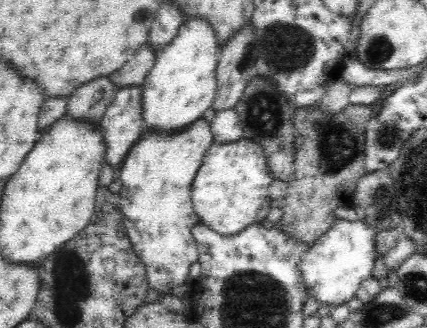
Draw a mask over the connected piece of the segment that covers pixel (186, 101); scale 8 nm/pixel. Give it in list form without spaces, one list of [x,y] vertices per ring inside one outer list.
[[[192,17],[180,25],[166,47],[155,51],[156,62],[142,84],[145,129],[175,132],[203,117],[206,109],[214,103],[218,91],[216,67],[221,49],[212,25],[204,17]]]

